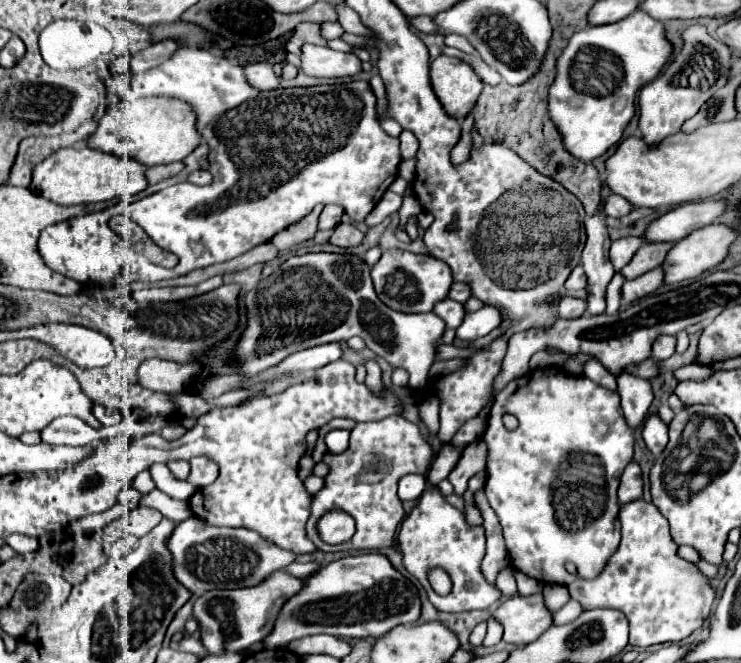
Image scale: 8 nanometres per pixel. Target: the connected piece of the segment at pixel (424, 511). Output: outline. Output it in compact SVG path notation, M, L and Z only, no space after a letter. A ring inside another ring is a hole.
M439 488L425 490L417 506L403 520L399 530L399 548L403 554L405 568L423 584L429 600L433 602L437 610L443 610L443 612L483 610L493 606L503 596L495 586L491 586L485 580L481 572L481 560L485 556L485 528L471 526L465 520L465 512L449 504L445 496L439 492ZM431 568L443 568L449 574L453 588L447 596L439 596L431 588L429 584Z

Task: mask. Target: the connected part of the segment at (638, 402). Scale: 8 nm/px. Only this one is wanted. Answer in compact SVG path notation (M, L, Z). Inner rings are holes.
M623 374L617 378L621 410L627 418L629 428L637 428L649 416L649 406L653 402L653 392L649 380L643 380L635 374Z

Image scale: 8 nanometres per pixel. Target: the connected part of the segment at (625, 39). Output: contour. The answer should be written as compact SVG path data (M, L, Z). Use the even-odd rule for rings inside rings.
M637 10L621 22L589 26L583 32L571 36L563 56L557 60L557 76L553 86L549 88L549 116L563 132L563 142L573 156L581 156L583 160L595 160L605 154L611 146L619 144L623 132L631 118L635 116L635 98L637 92L659 76L663 66L669 62L673 44L665 38L663 22L651 18L647 12Z

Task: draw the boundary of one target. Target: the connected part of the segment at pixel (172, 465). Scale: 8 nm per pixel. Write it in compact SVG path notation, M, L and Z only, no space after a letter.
M183 460L169 462L167 466L169 466L169 470L175 474L175 478L187 478L187 476L189 476L189 472L191 472L191 466L189 466L189 462L183 462Z

